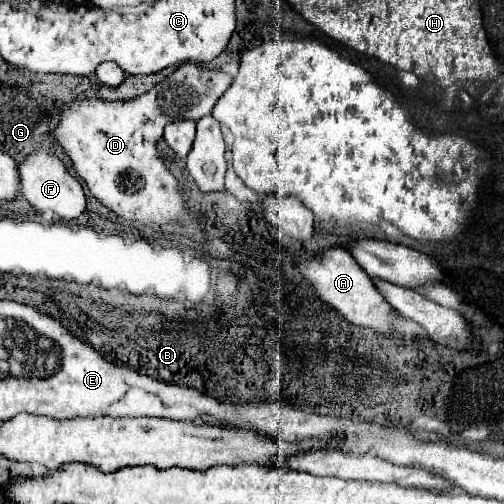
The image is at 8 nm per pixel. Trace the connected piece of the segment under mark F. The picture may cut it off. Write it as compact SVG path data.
M47 151L31 153L23 163L19 163L21 173L21 193L31 203L35 211L53 211L65 221L79 219L85 213L85 193L81 183L69 175L67 167Z

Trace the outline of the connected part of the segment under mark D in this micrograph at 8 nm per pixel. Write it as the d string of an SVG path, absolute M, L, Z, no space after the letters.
M185 63L151 91L135 99L103 101L87 97L65 103L53 135L63 153L71 159L75 173L87 183L91 195L117 217L155 225L193 225L193 215L181 199L179 181L159 157L157 141L163 137L167 123L181 119L197 121L209 115L231 81L233 77L223 71L209 71Z

